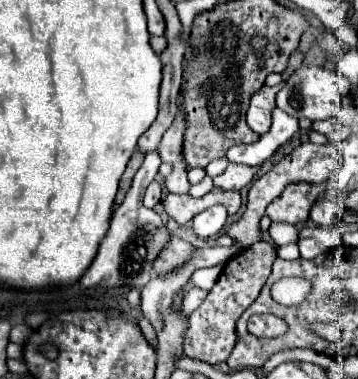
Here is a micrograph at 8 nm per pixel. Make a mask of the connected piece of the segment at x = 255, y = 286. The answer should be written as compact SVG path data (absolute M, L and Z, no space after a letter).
M259 241L247 249L243 249L239 255L235 255L219 275L213 289L207 293L205 301L199 309L195 309L187 317L187 333L183 339L183 351L185 355L207 361L207 363L223 363L231 355L235 347L235 323L241 317L241 313L253 305L253 301L259 297L263 285L267 283L267 277L271 275L271 265L277 257L277 249L271 241Z

